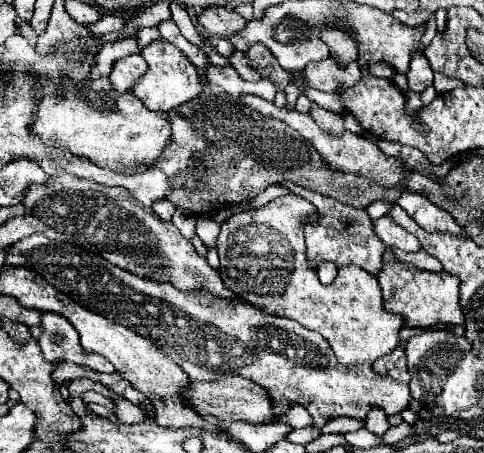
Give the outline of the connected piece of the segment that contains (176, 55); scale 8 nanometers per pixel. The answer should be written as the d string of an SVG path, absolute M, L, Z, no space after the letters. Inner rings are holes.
M157 40L151 42L151 46L141 50L141 56L145 58L145 62L149 64L147 72L133 84L133 92L143 100L143 104L147 106L163 106L163 110L173 110L193 98L197 98L197 94L201 92L201 80L199 80L199 70L167 40Z

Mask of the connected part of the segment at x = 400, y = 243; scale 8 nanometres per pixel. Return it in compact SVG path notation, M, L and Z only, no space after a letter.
M381 216L379 220L373 220L373 226L375 226L375 234L387 246L395 246L395 248L401 248L405 252L417 252L421 248L419 240L413 240L413 234L409 234L405 228L391 222L389 216Z

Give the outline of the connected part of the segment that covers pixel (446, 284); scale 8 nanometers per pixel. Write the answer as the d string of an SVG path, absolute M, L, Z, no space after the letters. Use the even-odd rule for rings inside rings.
M387 250L383 256L383 270L379 272L379 284L383 288L383 306L387 312L405 318L403 326L429 328L433 324L461 324L463 308L459 304L459 278L449 272L419 270L413 264L401 264Z

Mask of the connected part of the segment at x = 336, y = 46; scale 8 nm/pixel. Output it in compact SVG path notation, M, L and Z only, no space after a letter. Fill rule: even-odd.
M329 32L323 34L323 40L329 44L329 50L335 58L339 58L341 62L349 62L357 58L357 46L353 38L343 36L343 32Z

